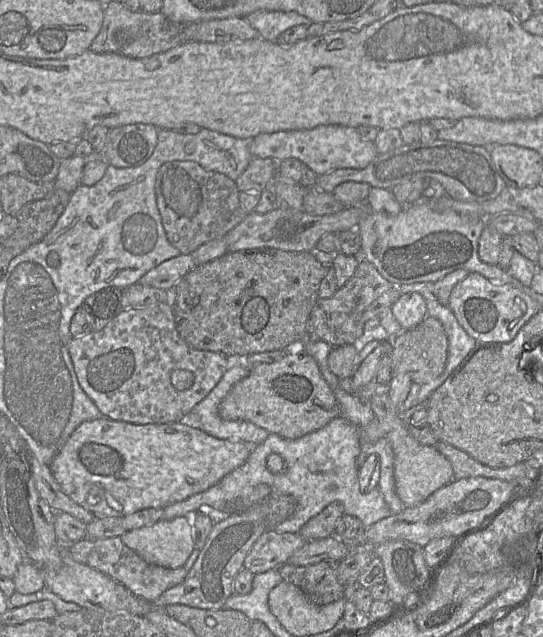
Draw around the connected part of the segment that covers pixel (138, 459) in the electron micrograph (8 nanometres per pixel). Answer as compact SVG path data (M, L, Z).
M103 417L81 423L49 464L62 491L96 518L123 518L147 508L162 508L203 492L241 466L252 446L213 437L182 421L134 424Z

